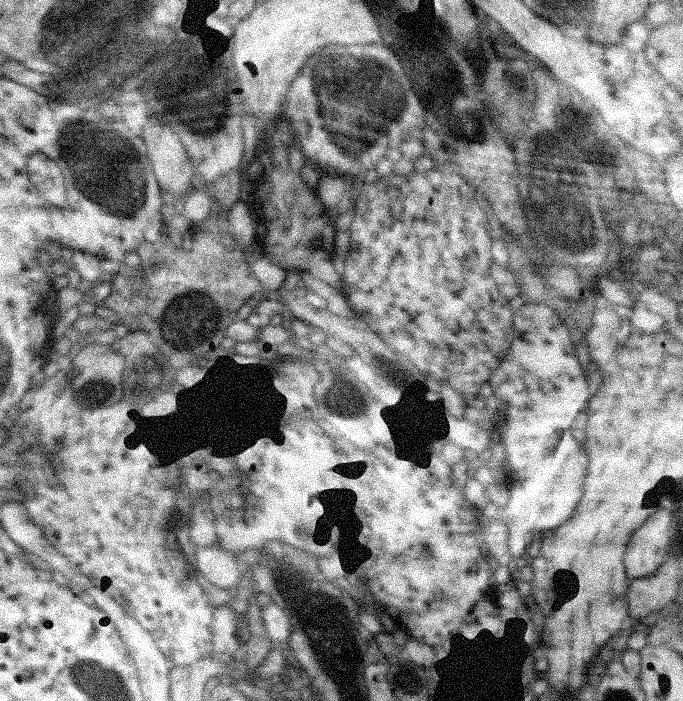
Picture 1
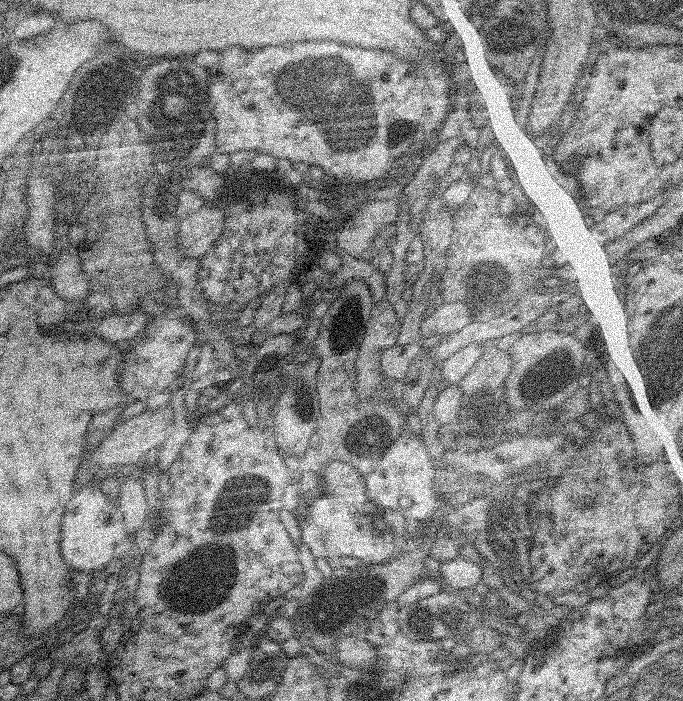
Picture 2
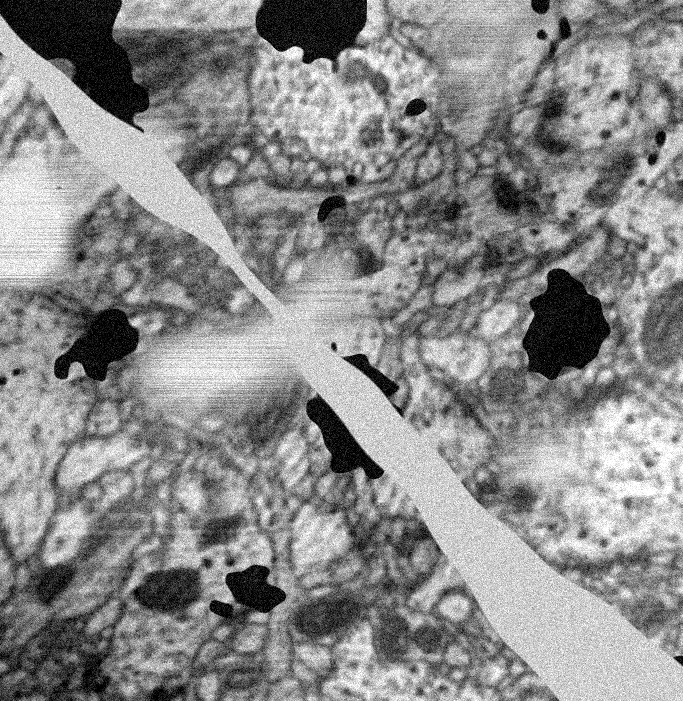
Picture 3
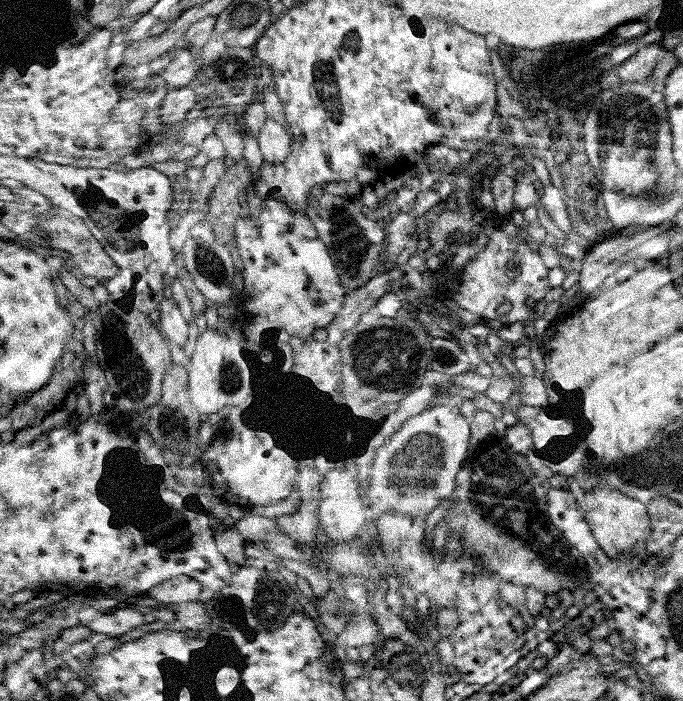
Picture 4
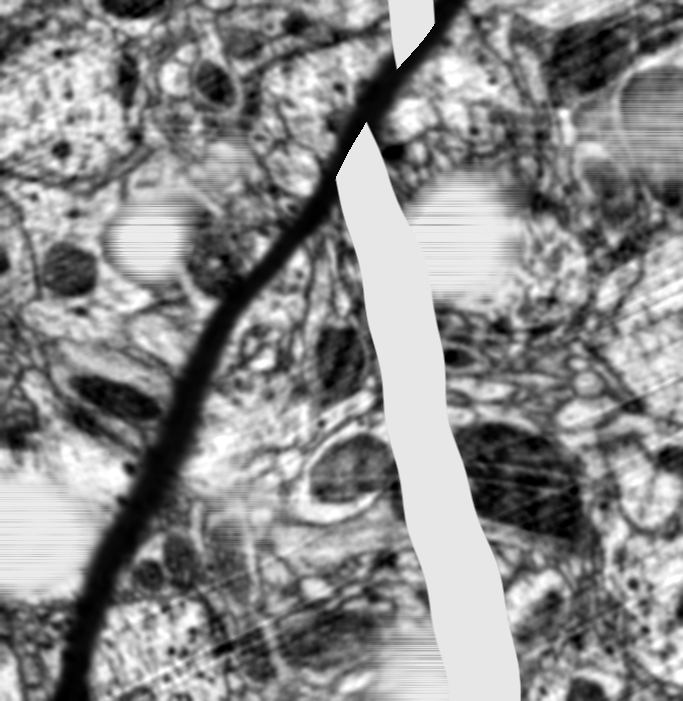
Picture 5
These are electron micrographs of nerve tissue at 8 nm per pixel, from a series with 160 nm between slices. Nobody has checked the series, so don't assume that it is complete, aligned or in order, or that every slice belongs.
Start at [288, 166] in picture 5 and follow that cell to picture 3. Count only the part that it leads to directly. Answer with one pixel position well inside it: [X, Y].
[429, 163]

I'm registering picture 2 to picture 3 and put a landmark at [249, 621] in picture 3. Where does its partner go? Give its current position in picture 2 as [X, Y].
[275, 608]

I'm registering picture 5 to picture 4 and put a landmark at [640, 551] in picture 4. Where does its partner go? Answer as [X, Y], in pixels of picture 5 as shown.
[668, 544]

